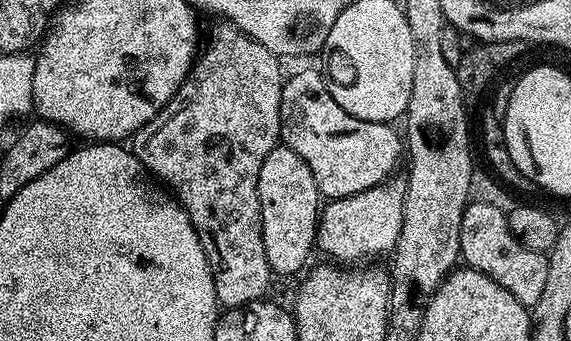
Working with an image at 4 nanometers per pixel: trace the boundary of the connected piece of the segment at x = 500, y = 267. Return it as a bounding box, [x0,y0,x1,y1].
[460,199,547,310]

